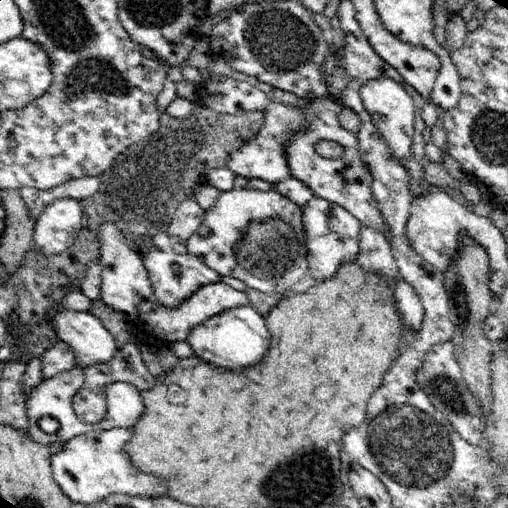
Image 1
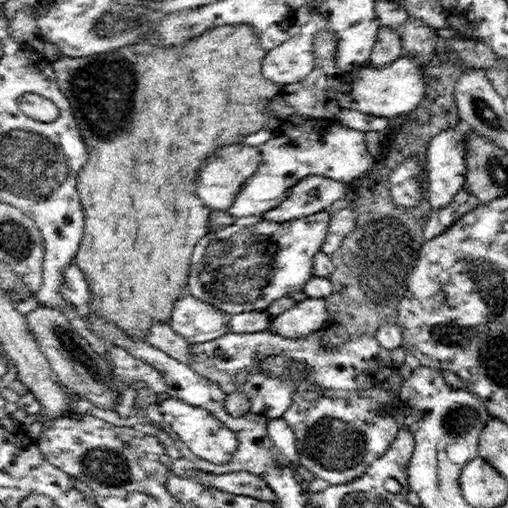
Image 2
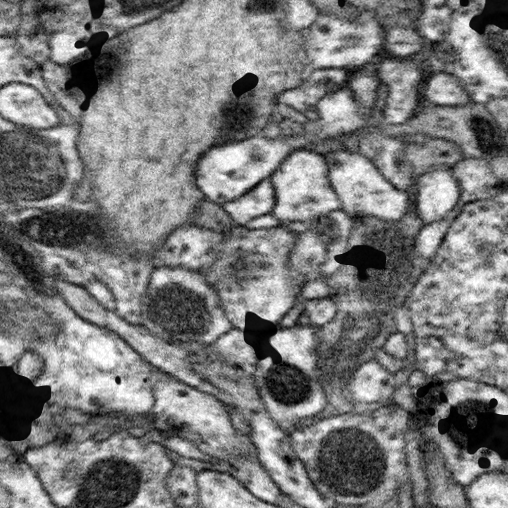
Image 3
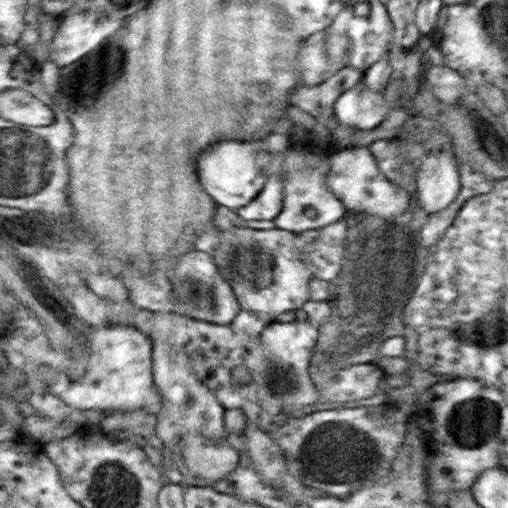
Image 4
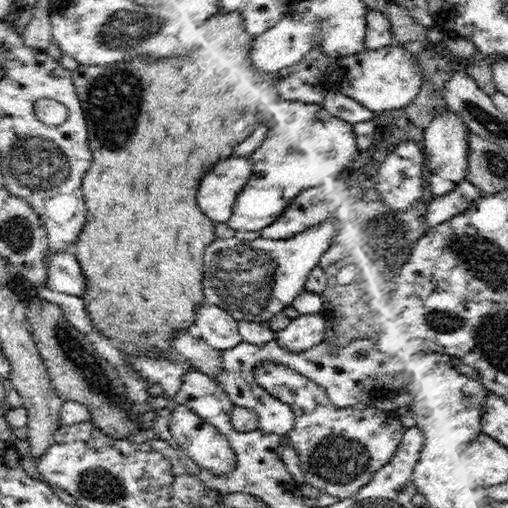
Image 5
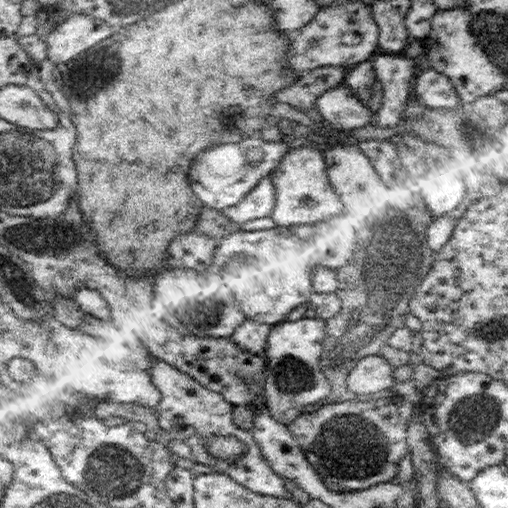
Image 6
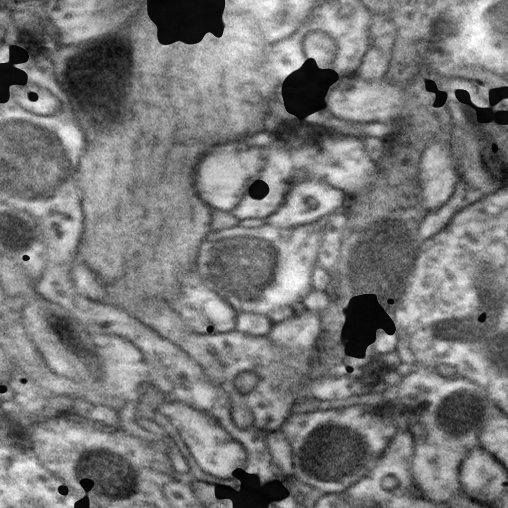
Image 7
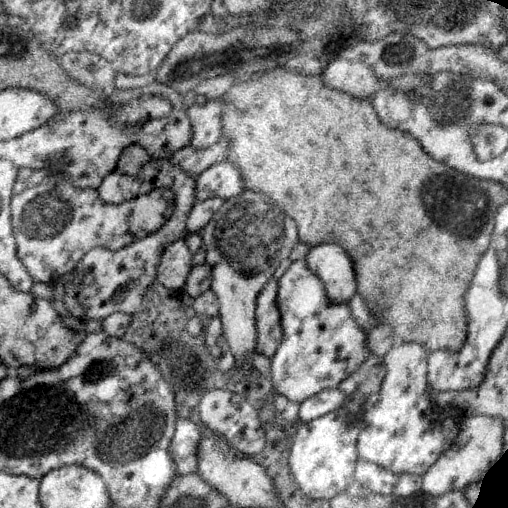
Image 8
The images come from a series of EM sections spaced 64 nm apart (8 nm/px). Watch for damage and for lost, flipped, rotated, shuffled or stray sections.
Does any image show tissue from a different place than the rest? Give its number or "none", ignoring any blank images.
none

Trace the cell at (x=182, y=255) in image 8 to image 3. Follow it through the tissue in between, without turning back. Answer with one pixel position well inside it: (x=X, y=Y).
(x=288, y=385)

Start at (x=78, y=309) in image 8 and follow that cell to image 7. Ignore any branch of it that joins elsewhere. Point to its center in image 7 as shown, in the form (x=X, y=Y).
(x=281, y=379)

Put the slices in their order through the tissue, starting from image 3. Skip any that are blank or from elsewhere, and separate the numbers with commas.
3, 6, 4, 1, 7, 2, 5, 8

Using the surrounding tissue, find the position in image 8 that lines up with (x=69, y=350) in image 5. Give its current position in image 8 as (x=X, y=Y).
(x=272, y=49)

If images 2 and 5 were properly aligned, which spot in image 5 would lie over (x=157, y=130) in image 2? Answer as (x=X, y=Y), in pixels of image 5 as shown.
(x=159, y=137)

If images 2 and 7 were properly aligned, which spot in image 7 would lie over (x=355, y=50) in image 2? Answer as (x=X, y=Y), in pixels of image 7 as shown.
(x=346, y=57)

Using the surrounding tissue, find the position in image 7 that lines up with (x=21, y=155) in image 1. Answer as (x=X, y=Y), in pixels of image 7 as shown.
(x=499, y=224)

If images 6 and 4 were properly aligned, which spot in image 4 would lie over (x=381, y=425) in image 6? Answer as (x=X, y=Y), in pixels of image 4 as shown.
(x=374, y=430)

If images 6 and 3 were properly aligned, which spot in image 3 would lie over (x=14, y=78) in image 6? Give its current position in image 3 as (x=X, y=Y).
(x=16, y=77)

